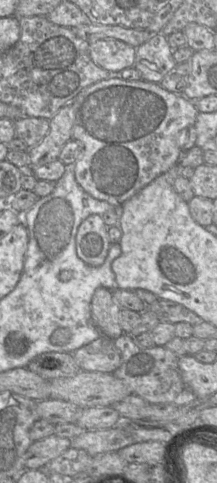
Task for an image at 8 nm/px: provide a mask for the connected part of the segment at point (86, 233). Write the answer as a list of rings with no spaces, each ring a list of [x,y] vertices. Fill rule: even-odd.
[[[90,215],[80,225],[76,234],[76,253],[86,264],[101,266],[108,254],[110,242],[108,227],[101,215]]]

